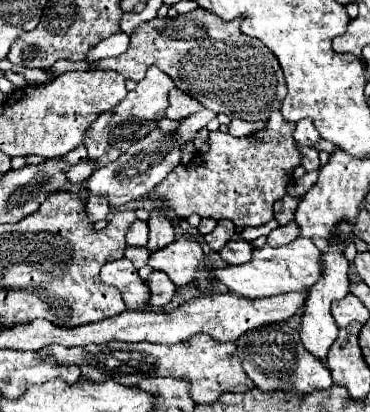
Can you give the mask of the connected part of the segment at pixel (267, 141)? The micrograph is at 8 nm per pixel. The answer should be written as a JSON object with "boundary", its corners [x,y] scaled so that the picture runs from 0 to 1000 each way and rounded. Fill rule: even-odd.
{"boundary":[[[732,267],[716,311],[678,330],[635,335],[592,316],[565,320],[565,364],[532,369],[505,398],[478,398],[386,485],[408,490],[419,510],[441,510],[462,534],[538,519],[543,529],[614,529],[651,553],[722,544],[738,529],[743,485],[770,476],[792,413],[819,393],[792,320],[797,301],[776,296],[759,267]]]}

